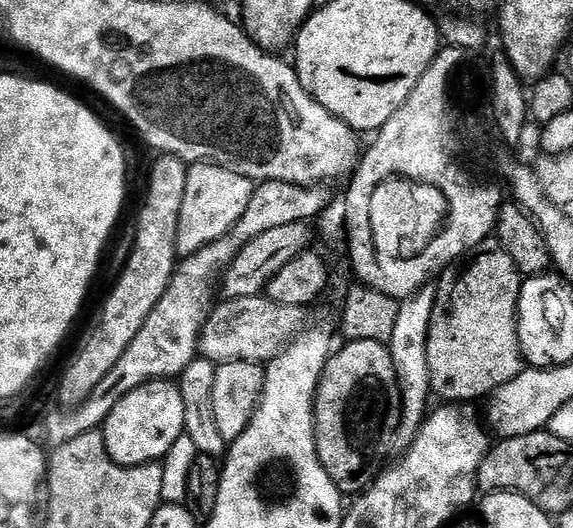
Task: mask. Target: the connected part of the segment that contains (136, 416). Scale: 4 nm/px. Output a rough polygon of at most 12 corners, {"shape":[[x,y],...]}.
{"shape":[[173,380],[136,387],[100,429],[117,465],[161,462],[185,434]]}

